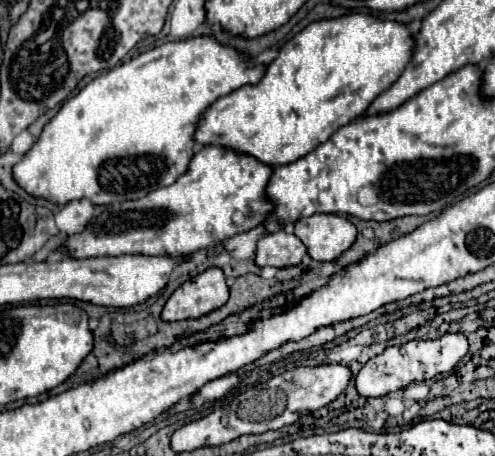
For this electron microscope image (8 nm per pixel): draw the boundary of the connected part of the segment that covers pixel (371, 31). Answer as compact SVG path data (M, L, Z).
M350 14L336 20L312 22L280 48L278 56L270 64L270 72L266 72L256 86L238 88L208 106L196 124L194 140L200 146L222 146L254 156L258 162L272 168L296 162L328 140L332 132L356 120L378 94L388 90L406 68L412 56L412 46L414 40L404 24L376 20L368 14Z

